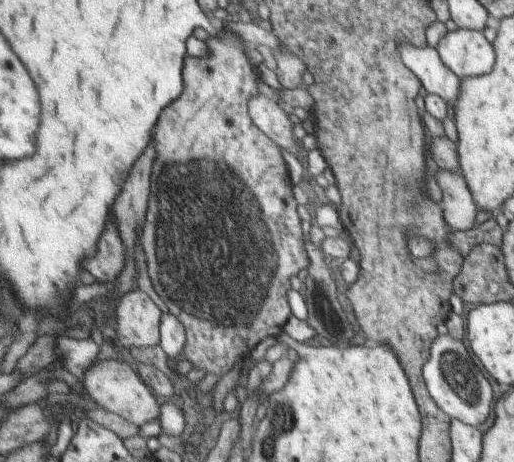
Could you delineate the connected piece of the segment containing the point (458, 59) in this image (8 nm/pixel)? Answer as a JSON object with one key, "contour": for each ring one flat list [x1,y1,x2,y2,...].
{"contour":[[456,28,437,39,435,50,458,79,473,79,493,69,496,53,478,30]]}

